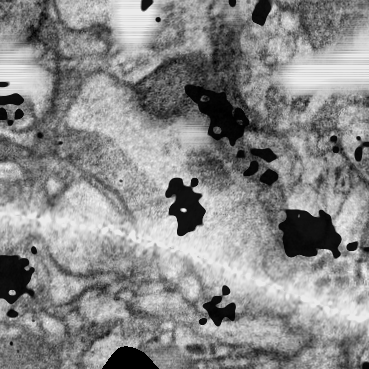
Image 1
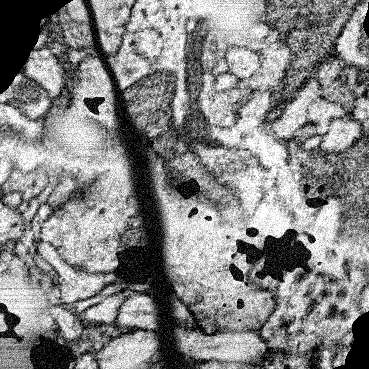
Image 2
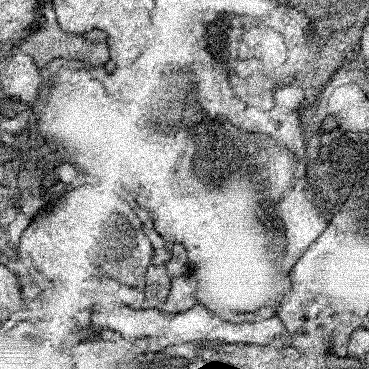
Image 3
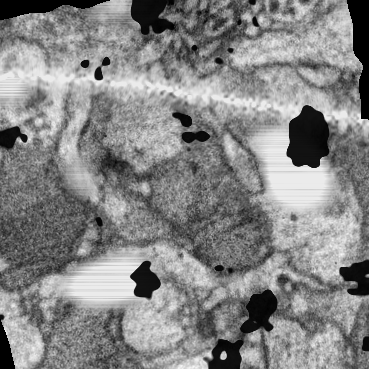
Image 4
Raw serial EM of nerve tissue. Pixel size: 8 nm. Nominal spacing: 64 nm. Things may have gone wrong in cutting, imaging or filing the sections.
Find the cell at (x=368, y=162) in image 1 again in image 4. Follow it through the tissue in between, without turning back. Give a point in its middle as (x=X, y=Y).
(x=54, y=284)

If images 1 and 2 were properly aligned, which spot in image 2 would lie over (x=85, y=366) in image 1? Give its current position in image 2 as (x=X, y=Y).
(x=106, y=362)

